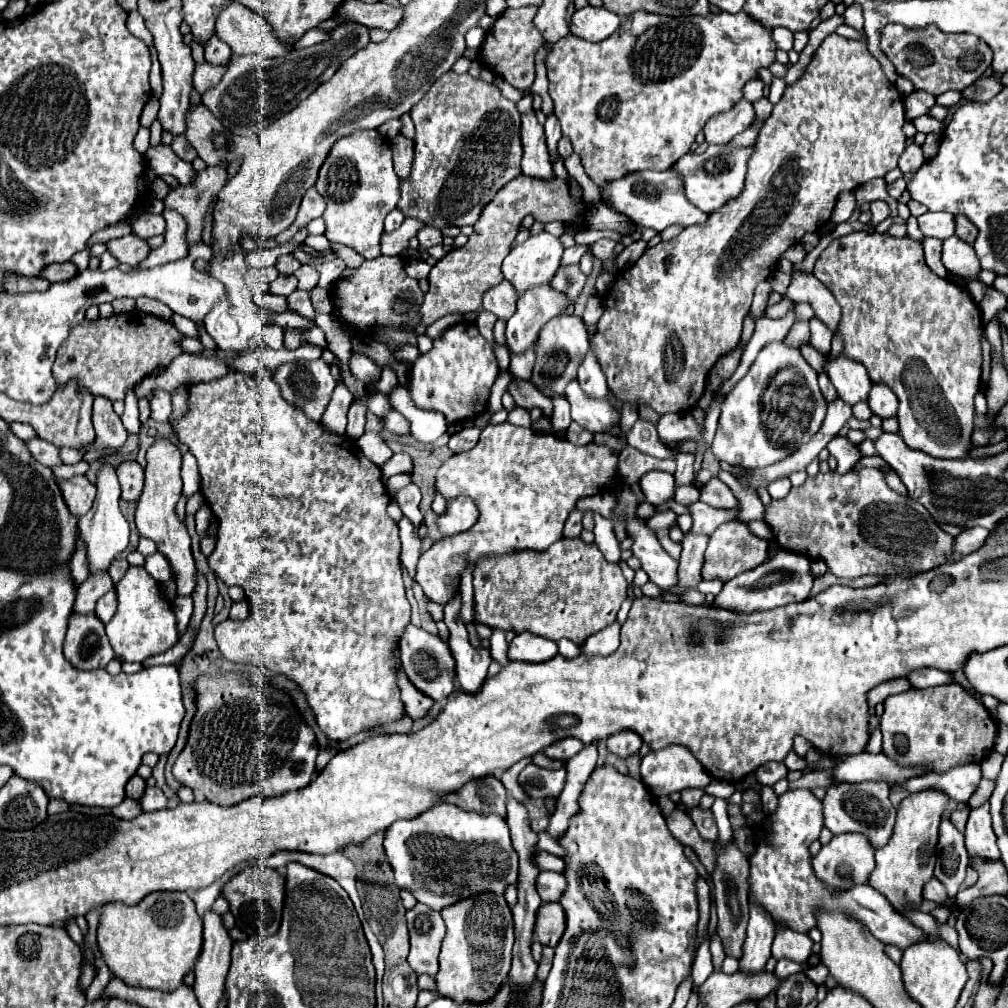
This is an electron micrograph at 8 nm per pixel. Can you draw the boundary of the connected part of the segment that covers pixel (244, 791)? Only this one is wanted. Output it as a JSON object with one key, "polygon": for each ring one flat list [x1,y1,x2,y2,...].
{"polygon":[[222,672,216,676,200,676,194,684,196,714,188,730,188,742,176,758,172,774,194,792,202,792,212,804,234,806,250,796,278,796,290,790,300,790,310,784,318,756,318,742,314,730,304,722,302,714,292,702,290,692,280,688,258,688,246,672]]}

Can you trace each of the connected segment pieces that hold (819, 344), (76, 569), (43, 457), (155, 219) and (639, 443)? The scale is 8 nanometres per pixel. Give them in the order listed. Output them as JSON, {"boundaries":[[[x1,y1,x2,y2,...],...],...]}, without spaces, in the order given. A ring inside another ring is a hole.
{"boundaries":[[[816,316,810,320,810,332,812,332,810,344,820,352,830,352,830,342,832,342,834,332,830,332,828,326,822,320,818,320]],[[77,536,75,550,70,561,70,568,74,584,78,587,89,576,86,548,79,536]],[[32,438,32,440,26,440,26,446,30,450,30,454,44,466,56,466,56,464,62,464,60,462,60,456,58,456,58,448,52,446,50,442,44,442,42,438]],[[144,212,140,214,140,218,136,218,132,222,132,234,136,234,138,238,150,238,156,234,164,234,166,230,166,220,162,214,152,214,152,212]],[[638,418,636,424,630,428,630,432,626,434,626,438,628,438,630,446,634,446,636,450,640,450,640,452,644,452,648,456,654,456,654,458,670,456,668,448,658,438,656,426,650,420]]]}

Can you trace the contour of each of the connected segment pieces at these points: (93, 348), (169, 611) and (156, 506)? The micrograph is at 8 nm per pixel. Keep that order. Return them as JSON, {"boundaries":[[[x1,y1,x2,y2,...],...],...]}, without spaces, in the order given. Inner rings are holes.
{"boundaries":[[[132,310,126,314,114,314,106,320,86,320,76,326,70,338,60,346,54,362,54,378,58,386,68,380,78,380,94,396,102,394,110,400,122,400,126,390,140,382,150,370,160,364,170,364,182,350,178,348,180,332,162,318]],[[130,566,114,590,118,608,106,624,106,634,116,656,124,662,144,662,148,656,162,654,178,642,178,618,174,614,174,606,164,596,160,582,154,580,144,566]],[[156,436,154,444,146,452,146,480,144,480,144,492,138,500,136,508,136,526,140,536,146,536,158,544,158,550,168,556,172,562,172,568,176,572,176,590,180,596,190,596,194,590,194,558,190,552,190,536,186,532,186,526,176,518,174,508,176,502,182,496,182,478,180,478,180,450,176,442,164,440,162,436]]]}

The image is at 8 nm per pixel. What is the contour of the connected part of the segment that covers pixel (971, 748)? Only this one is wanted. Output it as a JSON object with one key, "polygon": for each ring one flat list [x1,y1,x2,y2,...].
{"polygon":[[952,682,948,686,934,686,928,690,910,688,906,694,894,694,884,700,884,714,880,718,882,730,882,752,888,754,900,766,928,766,930,772,942,774,950,768,982,762,994,750,994,740,998,734,998,724,982,704,980,694,970,694,964,686]]}

